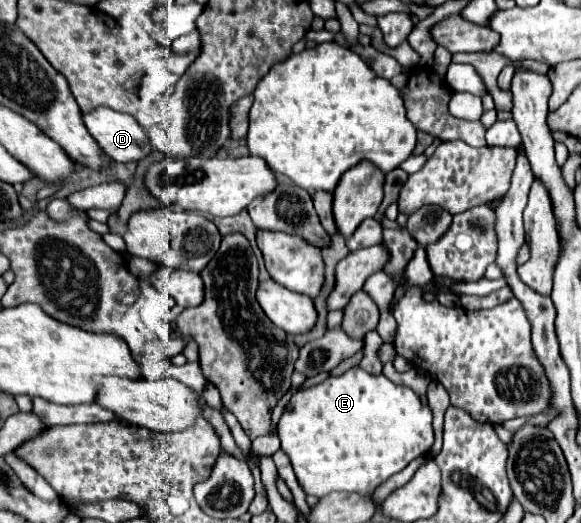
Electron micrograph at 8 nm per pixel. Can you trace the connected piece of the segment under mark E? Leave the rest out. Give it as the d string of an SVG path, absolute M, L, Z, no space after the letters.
M352 367L340 377L328 377L318 385L298 391L278 421L278 437L292 461L298 483L306 495L314 497L326 497L332 491L372 493L410 461L426 455L434 445L430 407L422 405L410 387L396 385L384 375L374 377L360 367Z

